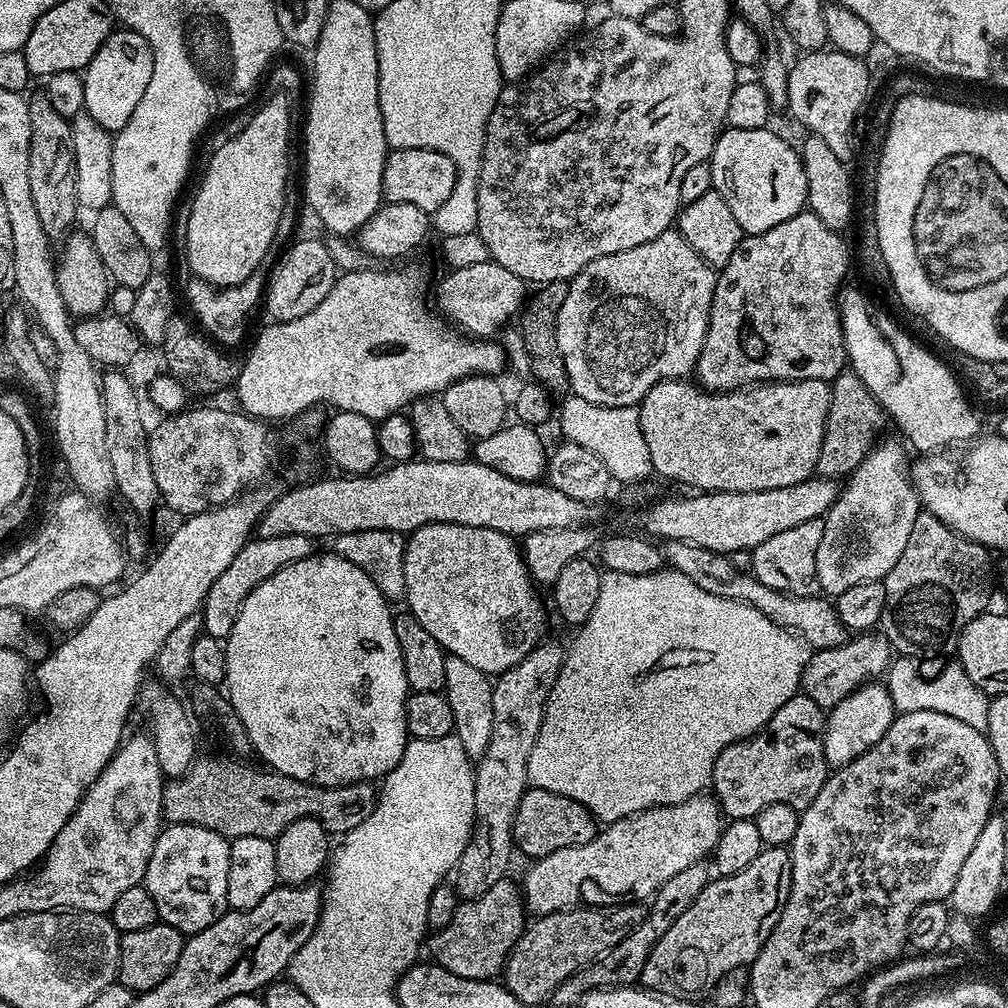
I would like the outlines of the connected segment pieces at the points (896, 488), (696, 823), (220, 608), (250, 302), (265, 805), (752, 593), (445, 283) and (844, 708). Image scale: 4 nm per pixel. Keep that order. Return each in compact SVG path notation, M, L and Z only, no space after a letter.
M877 443L847 477L834 506L823 517L824 537L818 542L816 581L825 597L838 597L842 590L850 590L858 582L883 580L902 550L906 550L914 518L922 510L920 495L912 484L905 445L884 443Z
M701 794L686 802L663 804L661 808L647 808L629 816L627 820L615 820L614 823L601 827L590 842L566 850L554 850L554 854L533 859L528 873L522 880L522 895L527 908L533 917L548 916L552 912L563 912L581 903L580 895L584 887L592 883L596 887L596 896L600 900L608 899L621 905L633 902L644 902L655 897L659 888L674 874L694 866L697 862L711 857L716 851L716 843L722 831L722 813L719 804L711 795Z
M282 534L278 538L252 538L243 544L234 554L234 562L226 566L226 570L210 586L202 605L202 628L207 635L227 641L228 635L234 630L234 624L246 598L266 578L270 578L278 570L290 566L294 562L302 562L313 555L313 537L302 534Z
M261 266L250 274L240 284L235 284L229 288L220 288L217 284L206 282L202 278L189 275L188 281L182 288L182 300L188 303L191 319L202 329L205 336L211 338L217 345L225 349L233 350L244 340L244 335L248 332L248 319L252 316L252 311L262 304L262 297L266 291L269 269Z
M197 758L185 776L165 783L163 819L168 824L202 826L228 837L229 841L251 836L275 841L282 830L286 830L290 822L298 822L298 818L312 818L322 822L329 834L343 834L366 822L376 809L378 788L375 783L327 788L263 767L251 768L244 764L248 762L227 759Z
M670 540L663 545L662 551L671 571L682 573L686 578L690 578L690 582L694 582L694 586L702 586L702 590L710 594L737 600L742 602L745 608L753 608L756 612L766 614L770 622L799 636L809 649L836 648L849 639L850 633L838 618L835 603L823 595L791 596L785 592L770 590L770 586L758 582L758 578L751 572L743 572L732 566L725 553L706 550L690 542Z
M489 259L452 268L449 273L449 276L441 278L440 285L436 288L435 307L439 315L451 321L461 333L474 338L495 337L496 328L503 329L503 324L511 316L512 319L519 317L530 292L525 280L506 270L506 266L498 266Z
M865 682L855 688L838 706L830 709L824 726L824 757L829 769L835 770L846 766L858 758L870 746L874 746L890 730L893 720L898 715L898 708L892 705L892 696L880 685L880 682Z

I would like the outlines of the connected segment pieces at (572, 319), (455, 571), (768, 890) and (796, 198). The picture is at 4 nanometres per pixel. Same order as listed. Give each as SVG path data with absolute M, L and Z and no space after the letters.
M678 230L663 232L642 246L634 246L634 250L606 254L587 264L567 281L566 302L558 310L556 323L558 350L566 362L571 395L598 406L636 406L663 380L687 377L704 345L717 275L717 269L711 268Z
M427 524L407 537L404 545L404 569L406 570L406 608L422 626L444 647L449 656L457 656L468 662L475 669L487 674L499 674L510 670L518 662L527 658L541 640L545 639L544 604L540 601L537 585L534 583L528 568L524 565L524 554L521 545L513 537L502 534L498 530L479 528L478 526L462 526L461 524Z
M765 847L763 852L746 866L746 870L738 870L738 874L720 876L709 879L708 885L694 898L694 902L682 915L658 938L654 950L650 950L650 958L646 958L646 966L642 966L639 983L653 994L663 994L668 998L692 998L695 992L703 988L711 989L725 978L733 975L735 968L751 965L756 955L762 950L766 938L774 930L778 918L782 918L782 910L788 901L788 891L792 881L792 857L787 847Z
M725 127L710 157L712 187L730 206L741 233L762 234L805 211L808 203L804 161L771 127L738 130Z

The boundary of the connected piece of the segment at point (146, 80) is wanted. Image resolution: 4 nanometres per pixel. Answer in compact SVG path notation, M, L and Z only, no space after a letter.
M114 30L98 46L98 54L83 69L84 89L84 112L98 126L102 126L113 134L120 132L126 122L130 122L130 114L134 114L138 102L142 102L142 94L146 94L146 86L150 86L150 74L154 74L154 54L142 38L142 34L127 30Z

